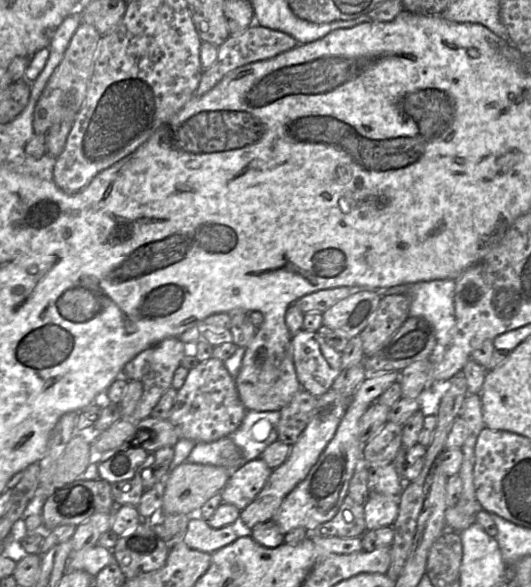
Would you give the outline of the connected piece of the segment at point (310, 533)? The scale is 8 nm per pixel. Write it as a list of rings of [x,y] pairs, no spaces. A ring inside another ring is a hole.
[[[347,495],[337,514],[329,521],[317,526],[315,529],[306,529],[307,537],[361,537],[365,532],[364,505],[356,503]]]

